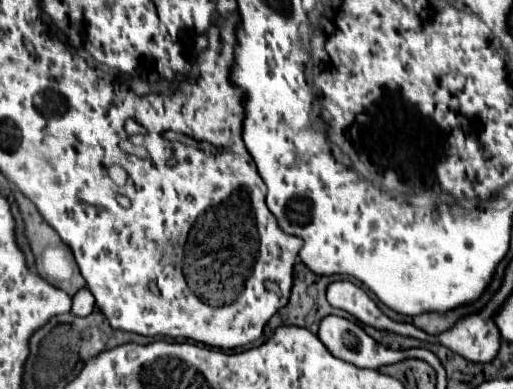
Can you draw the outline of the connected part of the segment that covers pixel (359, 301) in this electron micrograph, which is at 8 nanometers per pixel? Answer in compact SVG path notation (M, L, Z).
M333 281L327 289L327 301L333 307L351 313L355 319L359 319L365 325L417 337L417 339L429 339L427 335L423 335L421 329L413 327L411 323L397 323L389 319L387 315L383 315L381 309L373 303L373 299L361 287L353 285L351 281Z

